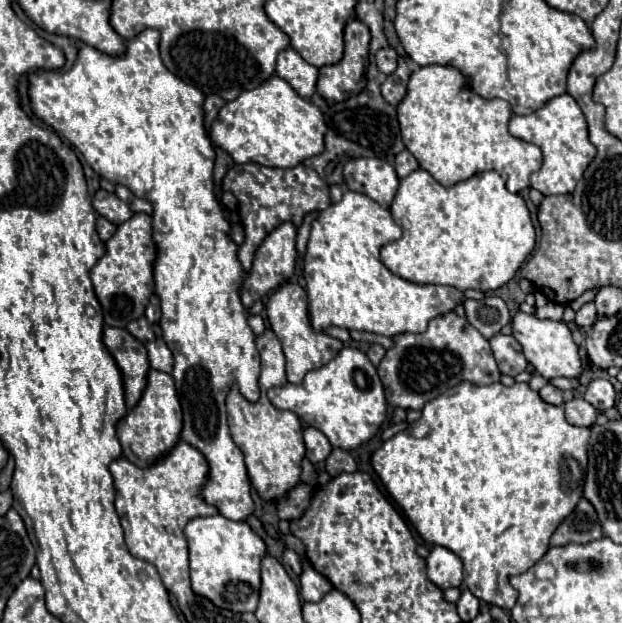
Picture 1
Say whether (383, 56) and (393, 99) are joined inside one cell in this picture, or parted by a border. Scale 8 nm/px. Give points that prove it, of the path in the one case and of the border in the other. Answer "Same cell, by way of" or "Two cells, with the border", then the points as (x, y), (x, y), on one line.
Two cells, with the border (384, 77), (395, 72), (398, 66), (398, 61), (400, 59)

